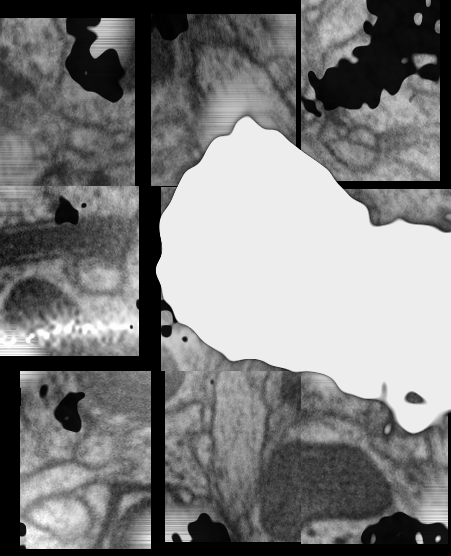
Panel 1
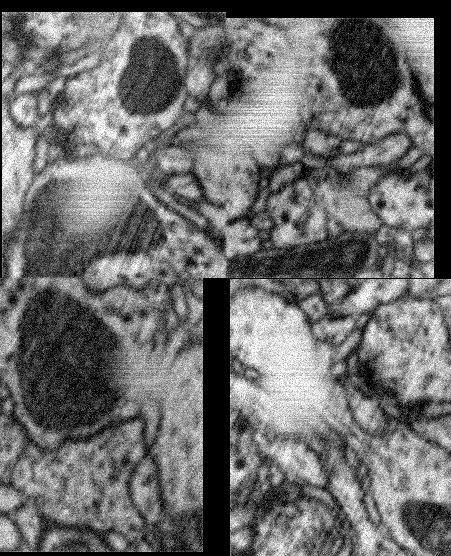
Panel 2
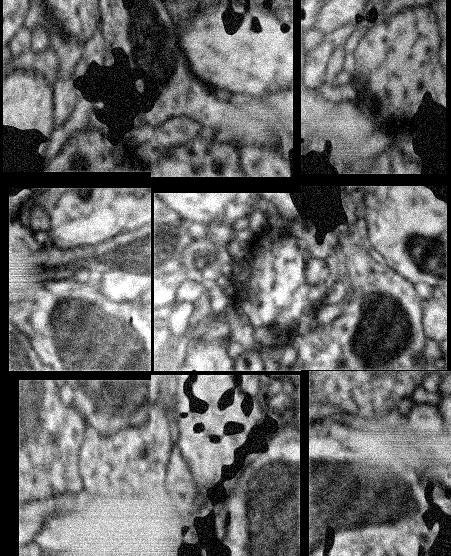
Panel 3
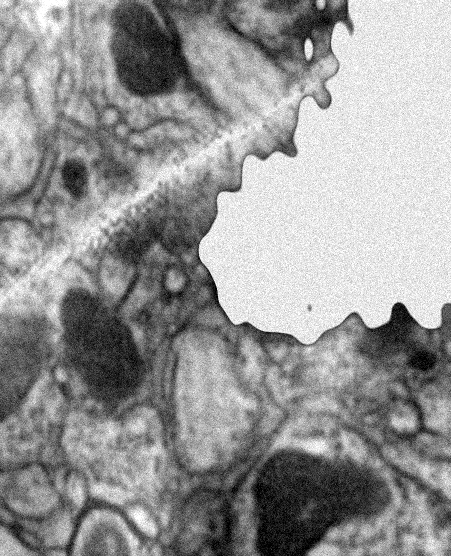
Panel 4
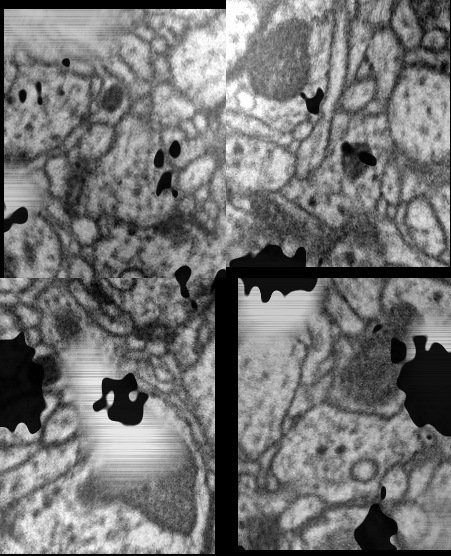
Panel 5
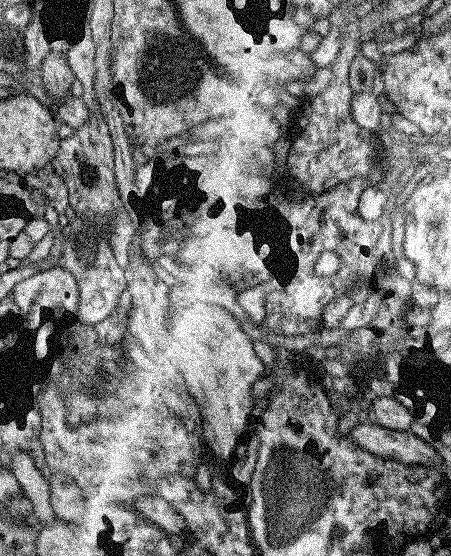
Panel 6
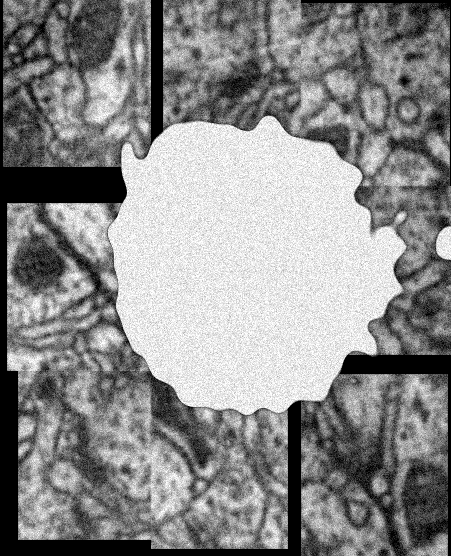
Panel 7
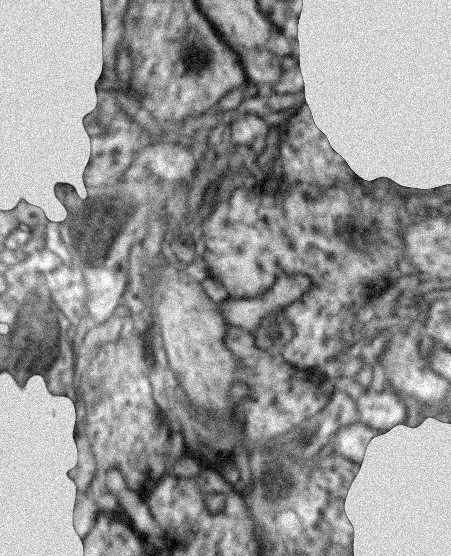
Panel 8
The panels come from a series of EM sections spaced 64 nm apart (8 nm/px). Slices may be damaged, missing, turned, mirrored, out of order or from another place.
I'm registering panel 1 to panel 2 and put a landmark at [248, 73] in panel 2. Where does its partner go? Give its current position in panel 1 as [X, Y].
[15, 53]

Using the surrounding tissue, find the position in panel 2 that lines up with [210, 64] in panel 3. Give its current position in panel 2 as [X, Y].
[239, 336]

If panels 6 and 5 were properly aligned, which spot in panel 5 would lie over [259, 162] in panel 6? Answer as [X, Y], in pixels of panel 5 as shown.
[200, 192]

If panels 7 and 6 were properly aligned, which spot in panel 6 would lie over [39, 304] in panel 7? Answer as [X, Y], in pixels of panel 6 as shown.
[171, 116]

